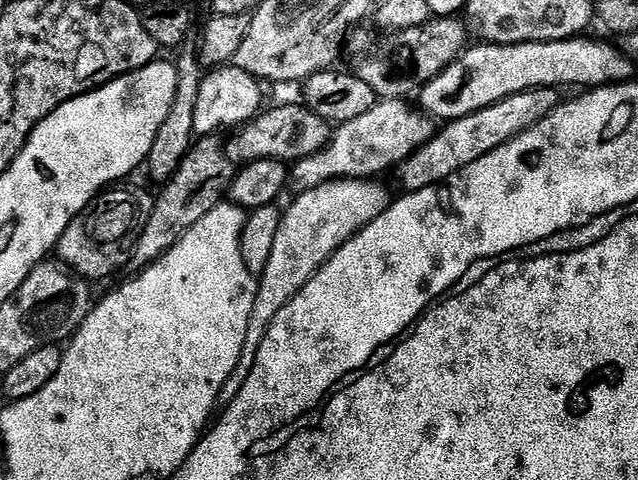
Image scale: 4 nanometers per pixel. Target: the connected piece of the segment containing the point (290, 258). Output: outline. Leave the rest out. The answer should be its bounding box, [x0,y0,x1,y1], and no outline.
[219,178,391,407]

